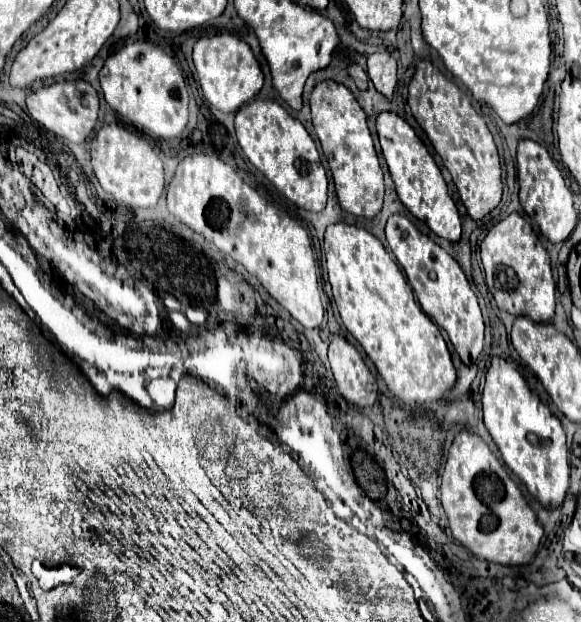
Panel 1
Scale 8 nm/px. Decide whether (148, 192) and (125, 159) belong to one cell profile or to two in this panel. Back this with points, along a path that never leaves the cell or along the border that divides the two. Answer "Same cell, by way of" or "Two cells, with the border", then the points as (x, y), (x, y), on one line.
Same cell, by way of (150, 177)

